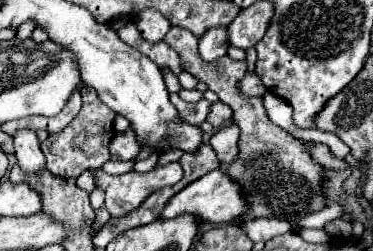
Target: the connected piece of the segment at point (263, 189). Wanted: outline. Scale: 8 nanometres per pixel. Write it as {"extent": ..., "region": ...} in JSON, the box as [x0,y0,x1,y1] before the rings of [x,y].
{"extent":[164,26,324,218],"region":[[[172,26],[166,34],[164,42],[172,46],[180,58],[186,72],[194,74],[198,80],[206,82],[210,90],[218,94],[218,98],[228,104],[234,110],[234,122],[240,126],[240,158],[228,166],[222,166],[222,170],[242,184],[246,200],[250,204],[250,210],[244,214],[244,218],[256,218],[256,216],[270,216],[270,218],[298,218],[316,210],[324,208],[324,196],[320,194],[320,178],[324,168],[314,162],[310,152],[292,138],[290,132],[278,128],[270,122],[262,98],[250,98],[244,96],[236,84],[246,74],[246,62],[236,62],[230,58],[222,58],[218,62],[206,64],[198,56],[198,38],[178,26]]]}

